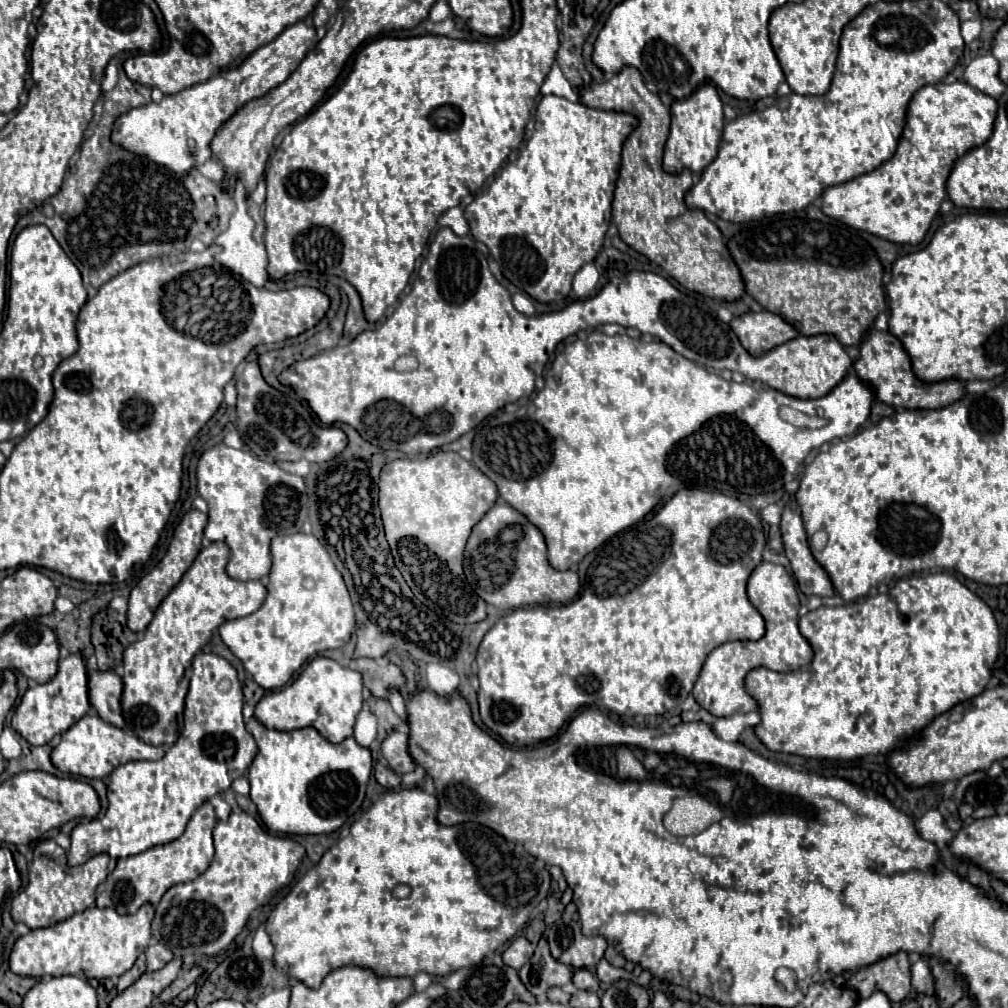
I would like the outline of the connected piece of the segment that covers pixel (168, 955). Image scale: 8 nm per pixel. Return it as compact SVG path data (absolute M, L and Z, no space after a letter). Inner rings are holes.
M155 943L155 945L147 947L145 957L147 957L147 971L157 971L157 969L165 967L173 959L173 953L165 945Z

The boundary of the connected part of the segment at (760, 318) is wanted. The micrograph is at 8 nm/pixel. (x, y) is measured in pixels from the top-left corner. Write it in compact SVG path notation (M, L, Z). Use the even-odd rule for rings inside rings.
M769 311L743 313L731 321L731 329L753 357L761 357L773 347L783 345L799 335L795 327Z

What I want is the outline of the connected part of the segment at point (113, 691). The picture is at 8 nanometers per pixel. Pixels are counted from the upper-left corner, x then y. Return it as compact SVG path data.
M89 671L89 699L101 719L127 729L121 711L121 677L115 671Z

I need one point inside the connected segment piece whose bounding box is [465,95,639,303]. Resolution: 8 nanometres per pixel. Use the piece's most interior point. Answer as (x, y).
(545, 215)

